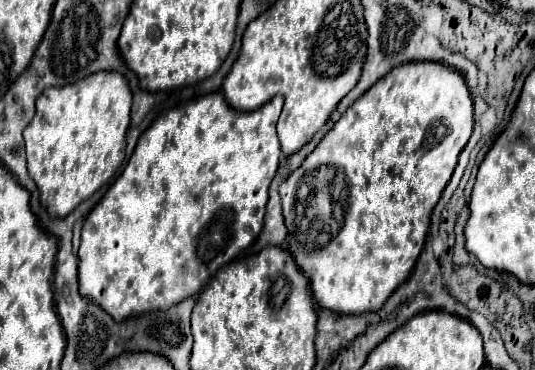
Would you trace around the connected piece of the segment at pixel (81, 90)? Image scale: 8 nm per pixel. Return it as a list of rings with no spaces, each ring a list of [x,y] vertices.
[[[99,71],[73,85],[49,87],[37,97],[37,113],[23,131],[23,139],[27,151],[27,171],[37,183],[41,203],[47,207],[51,217],[69,215],[79,203],[89,199],[101,185],[105,185],[111,175],[119,169],[125,157],[125,133],[129,129],[129,111],[129,81],[117,71]]]

